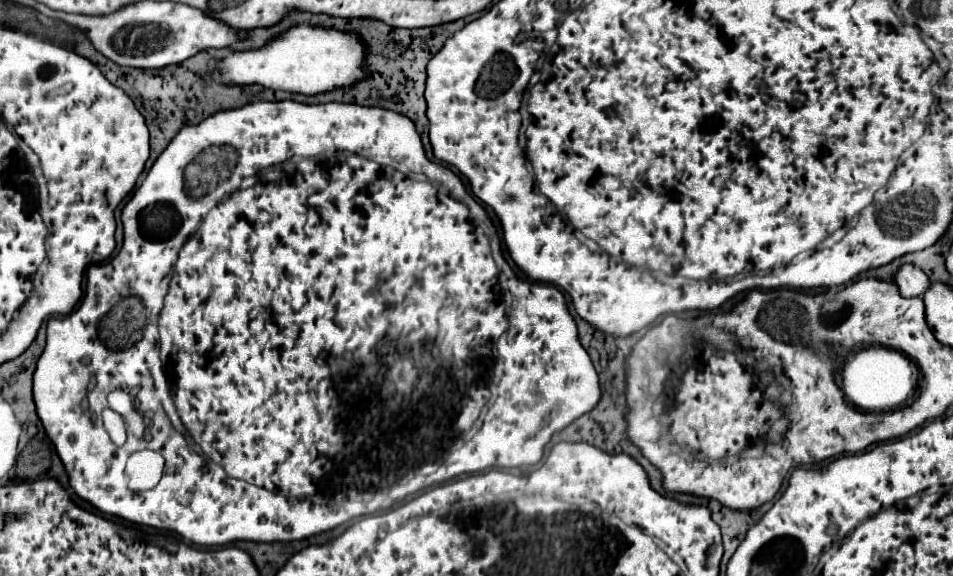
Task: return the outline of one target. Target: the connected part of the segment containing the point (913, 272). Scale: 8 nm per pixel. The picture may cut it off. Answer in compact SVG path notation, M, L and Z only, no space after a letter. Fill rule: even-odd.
M901 265L895 271L895 283L903 297L921 297L929 287L929 277L915 265Z

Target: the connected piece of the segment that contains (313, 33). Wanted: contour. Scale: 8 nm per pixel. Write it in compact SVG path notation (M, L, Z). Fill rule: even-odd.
M299 25L291 27L269 45L257 51L235 53L229 59L217 63L217 81L227 85L251 85L259 83L269 89L283 89L291 93L315 95L323 91L331 91L337 87L347 87L365 77L361 71L363 67L365 45L357 39L357 35L321 29L313 25Z

